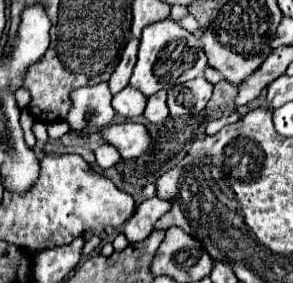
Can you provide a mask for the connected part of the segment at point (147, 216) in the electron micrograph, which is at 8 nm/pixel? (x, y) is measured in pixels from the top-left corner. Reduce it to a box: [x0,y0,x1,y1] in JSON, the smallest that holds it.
[123,198,169,244]

